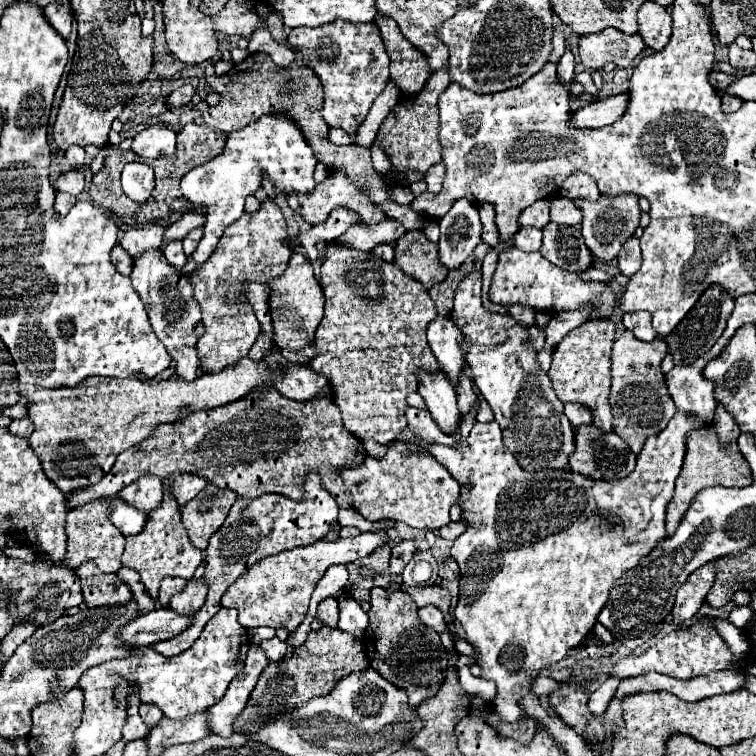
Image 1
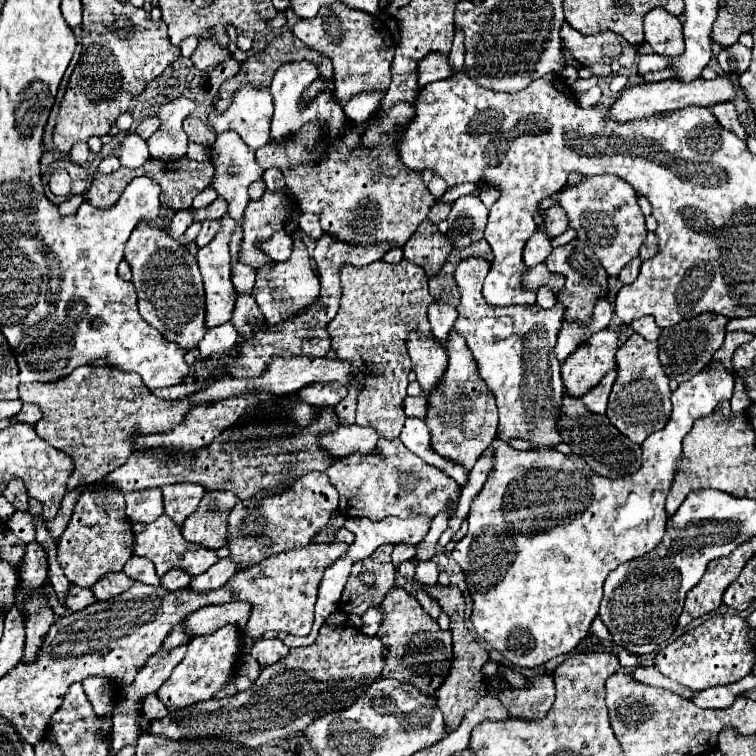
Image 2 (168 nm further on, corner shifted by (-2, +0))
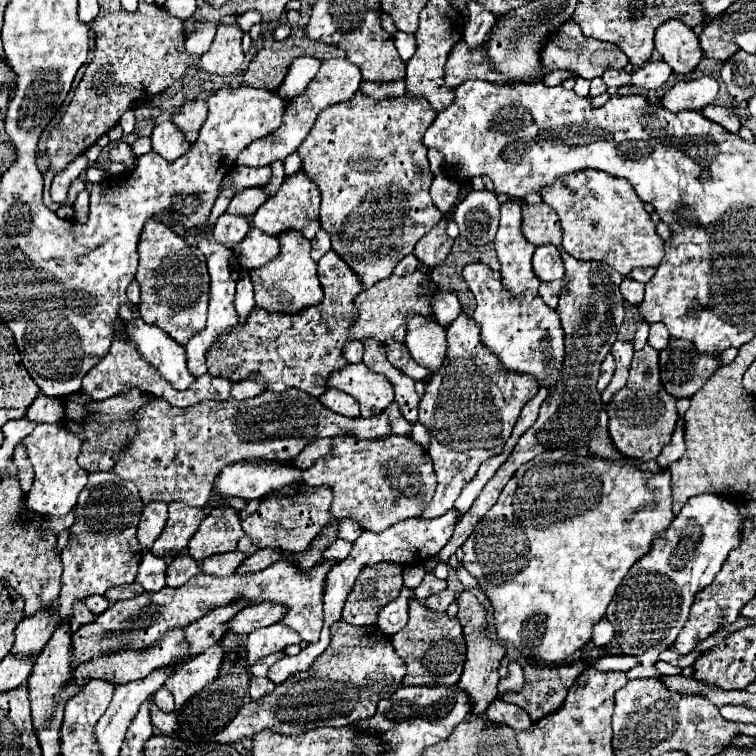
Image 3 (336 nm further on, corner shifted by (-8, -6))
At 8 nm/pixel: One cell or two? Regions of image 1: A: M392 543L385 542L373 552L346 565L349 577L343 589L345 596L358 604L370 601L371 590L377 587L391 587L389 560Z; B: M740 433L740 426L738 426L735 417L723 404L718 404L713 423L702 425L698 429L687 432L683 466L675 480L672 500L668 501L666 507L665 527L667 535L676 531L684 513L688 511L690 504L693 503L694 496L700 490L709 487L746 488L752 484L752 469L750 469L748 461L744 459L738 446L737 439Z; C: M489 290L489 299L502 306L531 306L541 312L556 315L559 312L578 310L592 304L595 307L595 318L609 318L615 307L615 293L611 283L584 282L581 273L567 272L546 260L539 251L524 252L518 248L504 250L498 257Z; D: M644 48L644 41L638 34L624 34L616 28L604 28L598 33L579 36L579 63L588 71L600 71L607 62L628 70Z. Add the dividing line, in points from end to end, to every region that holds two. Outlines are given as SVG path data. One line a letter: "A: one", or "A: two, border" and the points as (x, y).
A: one
B: two, border (713, 422), (721, 443), (726, 444), (732, 439), (736, 440)
C: one
D: one

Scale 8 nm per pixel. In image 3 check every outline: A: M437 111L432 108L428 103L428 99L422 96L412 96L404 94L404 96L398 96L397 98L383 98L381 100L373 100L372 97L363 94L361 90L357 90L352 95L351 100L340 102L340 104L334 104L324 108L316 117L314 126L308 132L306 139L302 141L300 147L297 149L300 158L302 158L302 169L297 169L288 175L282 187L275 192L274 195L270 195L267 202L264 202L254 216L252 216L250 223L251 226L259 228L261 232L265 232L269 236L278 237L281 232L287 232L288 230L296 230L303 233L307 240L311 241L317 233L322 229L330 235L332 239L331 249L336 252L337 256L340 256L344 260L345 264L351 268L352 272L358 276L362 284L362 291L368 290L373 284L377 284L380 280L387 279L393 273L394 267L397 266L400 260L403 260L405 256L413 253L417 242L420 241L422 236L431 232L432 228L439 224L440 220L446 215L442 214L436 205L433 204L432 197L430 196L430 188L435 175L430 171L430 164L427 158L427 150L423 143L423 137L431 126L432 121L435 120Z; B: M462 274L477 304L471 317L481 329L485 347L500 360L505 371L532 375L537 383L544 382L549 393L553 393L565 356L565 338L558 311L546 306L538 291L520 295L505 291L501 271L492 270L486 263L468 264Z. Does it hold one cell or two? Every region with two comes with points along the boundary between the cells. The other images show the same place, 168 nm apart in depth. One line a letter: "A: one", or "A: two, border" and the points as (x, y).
A: two, border (300, 169), (319, 190), (318, 220), (321, 228)
B: one

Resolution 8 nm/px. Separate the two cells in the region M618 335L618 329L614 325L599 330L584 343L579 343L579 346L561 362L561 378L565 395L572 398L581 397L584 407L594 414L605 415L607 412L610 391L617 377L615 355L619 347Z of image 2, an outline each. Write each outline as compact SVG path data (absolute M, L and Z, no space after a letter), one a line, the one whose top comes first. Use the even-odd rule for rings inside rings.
M608 326L592 334L584 343L579 343L579 346L575 347L570 355L567 355L566 359L561 362L561 378L565 395L572 398L584 396L592 388L598 386L602 377L610 372L611 367L615 367L615 355L619 347L618 335L616 326Z
M611 367L610 372L602 377L596 388L581 397L582 404L587 410L594 414L605 415L607 412L607 402L609 399L612 385L617 377L617 367Z

